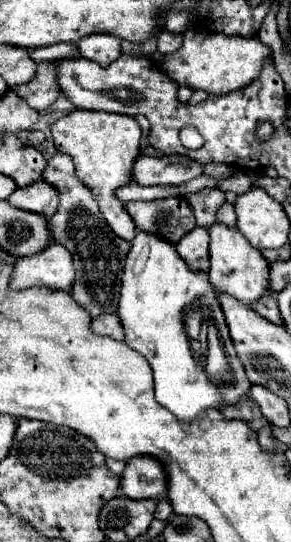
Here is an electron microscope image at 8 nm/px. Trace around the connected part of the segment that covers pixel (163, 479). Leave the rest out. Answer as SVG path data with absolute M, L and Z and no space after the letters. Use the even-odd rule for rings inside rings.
M135 456L121 474L121 496L159 498L167 492L167 472L153 456Z

